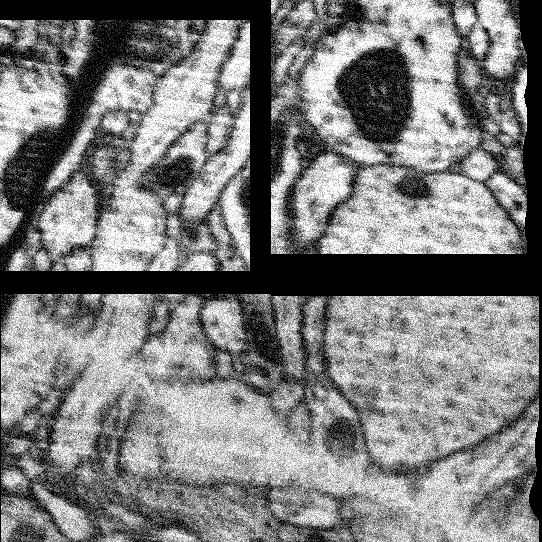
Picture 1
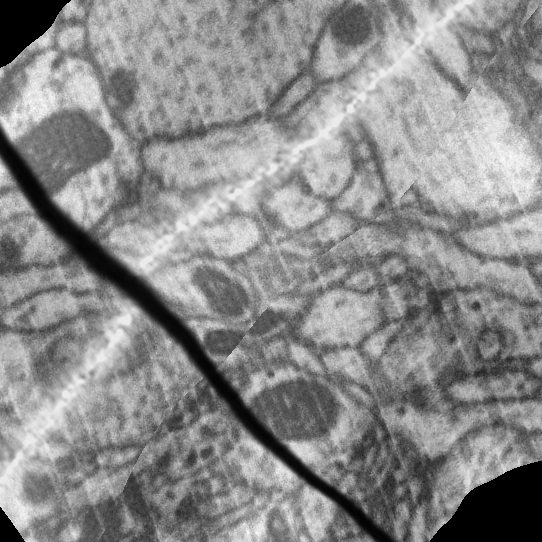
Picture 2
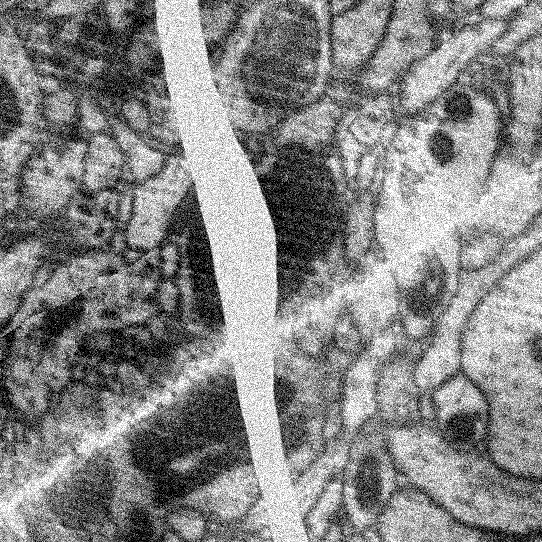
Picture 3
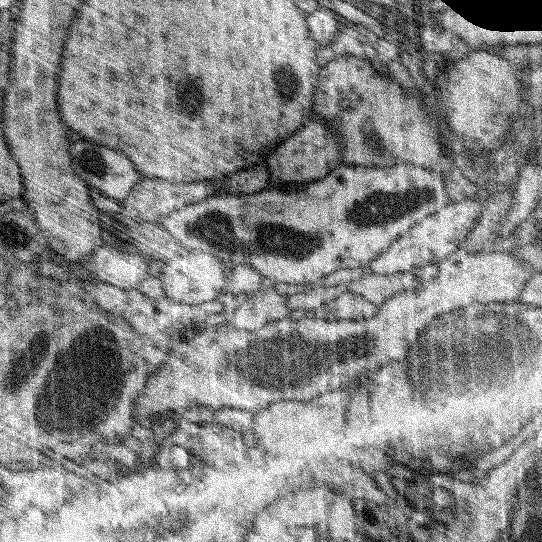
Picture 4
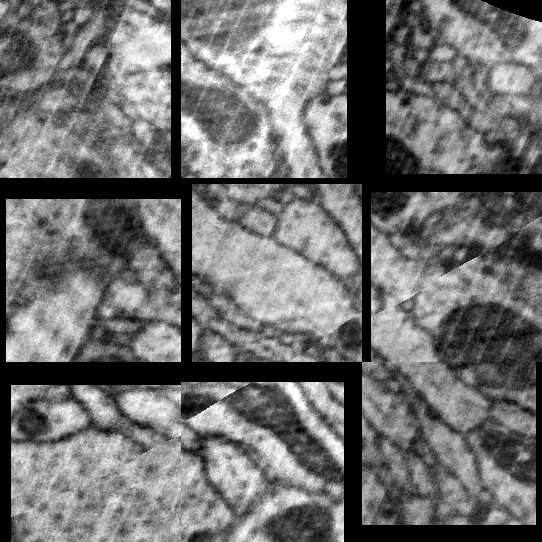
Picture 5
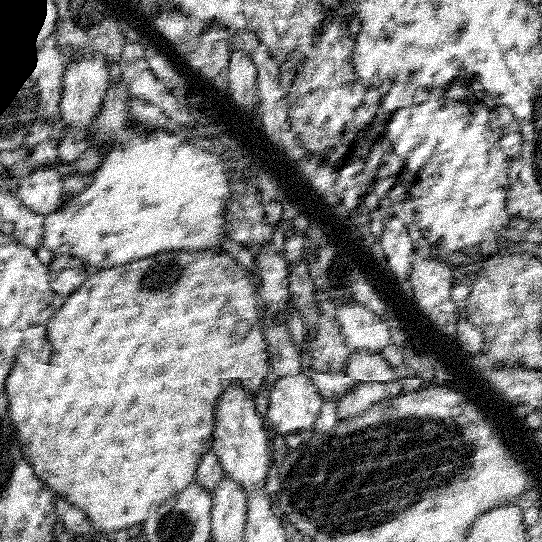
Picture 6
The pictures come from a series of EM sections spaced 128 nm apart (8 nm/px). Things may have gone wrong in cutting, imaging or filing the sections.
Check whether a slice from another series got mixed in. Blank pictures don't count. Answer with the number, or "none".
none

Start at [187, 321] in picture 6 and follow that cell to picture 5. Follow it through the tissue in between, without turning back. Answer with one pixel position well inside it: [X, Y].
[130, 527]

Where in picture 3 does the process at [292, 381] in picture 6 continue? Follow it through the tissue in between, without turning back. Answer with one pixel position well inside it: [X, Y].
[375, 302]

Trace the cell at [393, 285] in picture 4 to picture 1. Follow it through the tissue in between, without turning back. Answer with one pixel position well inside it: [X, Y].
[221, 123]

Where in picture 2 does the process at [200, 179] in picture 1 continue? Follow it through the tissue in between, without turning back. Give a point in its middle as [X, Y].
[231, 239]

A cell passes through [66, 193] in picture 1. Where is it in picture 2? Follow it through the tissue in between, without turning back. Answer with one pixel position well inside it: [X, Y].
[338, 316]

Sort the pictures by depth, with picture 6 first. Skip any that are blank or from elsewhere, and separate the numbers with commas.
6, 2, 1, 5, 4, 3

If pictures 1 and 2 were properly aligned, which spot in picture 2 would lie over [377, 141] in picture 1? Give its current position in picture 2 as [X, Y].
[91, 130]

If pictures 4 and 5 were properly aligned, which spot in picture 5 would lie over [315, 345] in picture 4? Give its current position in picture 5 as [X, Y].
[316, 324]

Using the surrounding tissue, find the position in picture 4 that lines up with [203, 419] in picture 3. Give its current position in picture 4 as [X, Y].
[75, 376]

